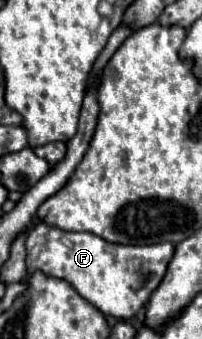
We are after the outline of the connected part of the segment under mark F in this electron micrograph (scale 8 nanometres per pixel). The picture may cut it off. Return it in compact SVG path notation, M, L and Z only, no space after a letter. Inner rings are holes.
M44 222L28 232L26 240L28 274L42 270L50 276L68 280L82 298L92 302L104 316L130 320L148 302L150 294L162 282L170 258L174 256L172 242L150 246L122 246L106 242L90 232L66 232Z

